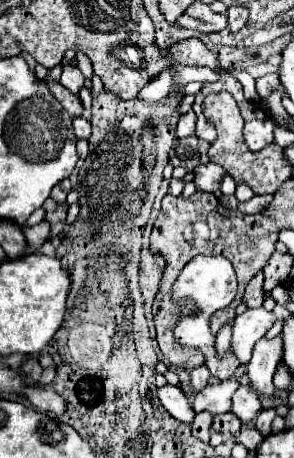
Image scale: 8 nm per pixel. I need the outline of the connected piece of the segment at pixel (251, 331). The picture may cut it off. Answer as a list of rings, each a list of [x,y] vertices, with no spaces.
[[[264,307],[248,309],[242,315],[238,315],[232,323],[232,353],[240,361],[240,365],[248,365],[252,349],[256,341],[264,337],[264,333],[274,325],[276,317],[272,311],[266,311]]]

